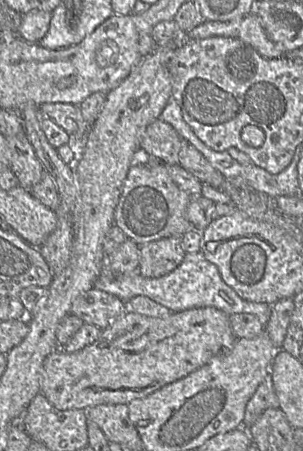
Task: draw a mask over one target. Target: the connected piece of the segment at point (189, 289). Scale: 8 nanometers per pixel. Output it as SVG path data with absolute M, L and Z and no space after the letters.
M201 251L186 253L181 264L170 273L159 278L143 277L138 271L112 276L106 264L103 272L94 283L95 289L110 293L122 300L128 307L128 302L135 296L146 296L171 310L180 312L199 307L214 307L228 315L235 313L250 313L258 317L266 326L270 318L272 305L251 302L241 298L235 290L222 279L218 268L208 261Z

